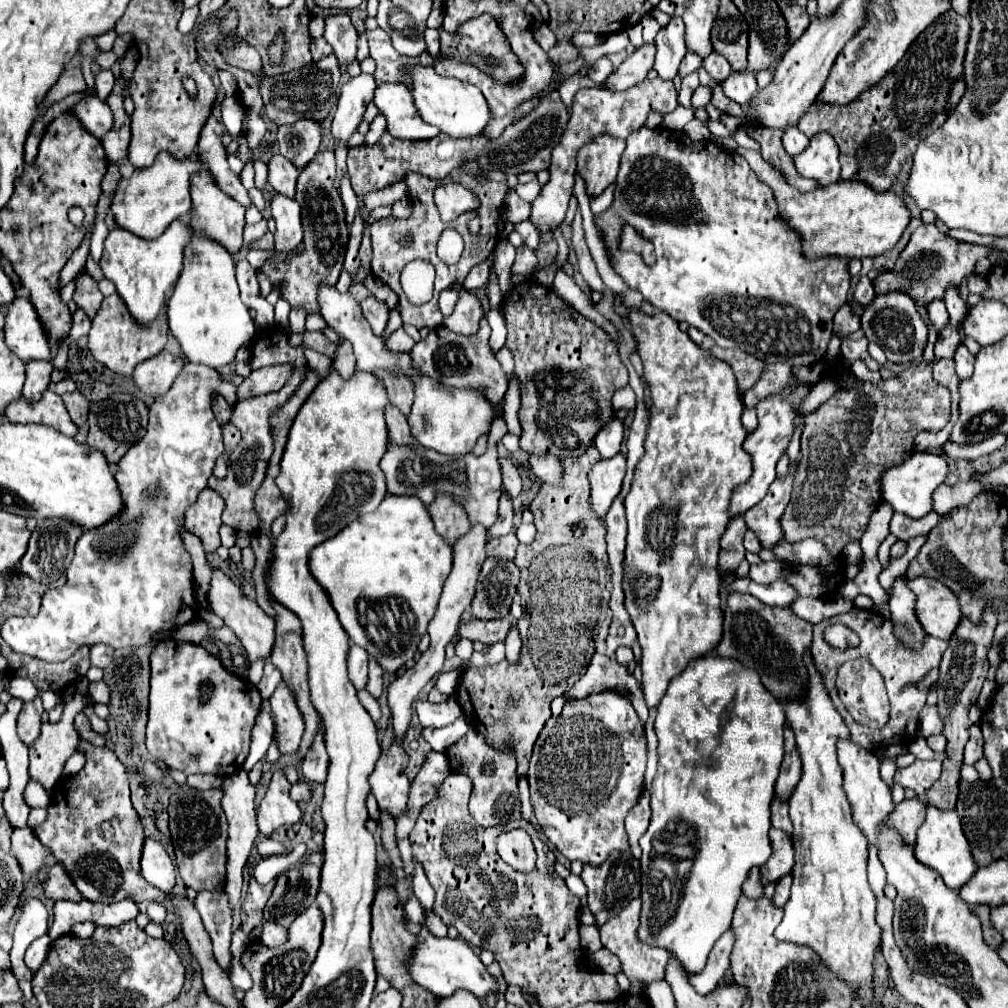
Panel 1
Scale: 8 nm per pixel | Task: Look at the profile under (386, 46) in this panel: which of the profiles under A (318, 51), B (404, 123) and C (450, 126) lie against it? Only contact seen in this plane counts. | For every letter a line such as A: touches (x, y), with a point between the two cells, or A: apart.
A: apart
B: touches (390, 82)
C: touches (412, 64)

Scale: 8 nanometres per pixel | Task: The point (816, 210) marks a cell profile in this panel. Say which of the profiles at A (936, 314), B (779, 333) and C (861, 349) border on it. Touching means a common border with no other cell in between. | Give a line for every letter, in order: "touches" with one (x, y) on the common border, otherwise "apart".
A: apart
B: touches (782, 217)
C: apart

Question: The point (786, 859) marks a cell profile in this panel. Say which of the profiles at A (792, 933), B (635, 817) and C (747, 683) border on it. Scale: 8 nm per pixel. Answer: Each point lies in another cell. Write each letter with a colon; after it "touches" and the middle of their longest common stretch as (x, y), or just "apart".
A: touches (793, 856)
B: apart
C: touches (769, 845)

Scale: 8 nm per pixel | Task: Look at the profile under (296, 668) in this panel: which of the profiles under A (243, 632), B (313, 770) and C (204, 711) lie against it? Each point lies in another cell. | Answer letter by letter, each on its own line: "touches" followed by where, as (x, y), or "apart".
A: touches (274, 639)
B: touches (312, 743)
C: apart

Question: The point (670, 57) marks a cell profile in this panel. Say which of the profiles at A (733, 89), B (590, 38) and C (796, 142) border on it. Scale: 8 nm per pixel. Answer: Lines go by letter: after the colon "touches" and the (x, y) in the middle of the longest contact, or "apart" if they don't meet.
A: apart
B: apart
C: apart

